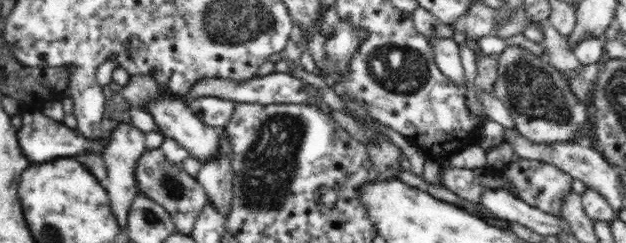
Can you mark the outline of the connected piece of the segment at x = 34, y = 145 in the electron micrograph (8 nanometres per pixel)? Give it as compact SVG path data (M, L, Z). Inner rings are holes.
M28 112L22 115L22 127L16 130L21 151L31 163L45 163L62 157L76 156L82 152L95 151L101 155L102 139L86 138L79 131L71 130L63 122L51 120L41 112Z

